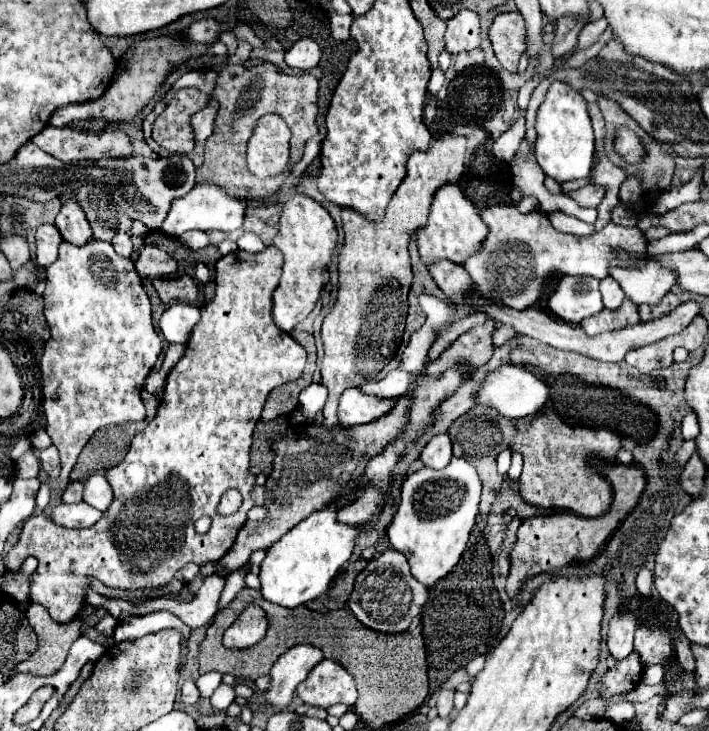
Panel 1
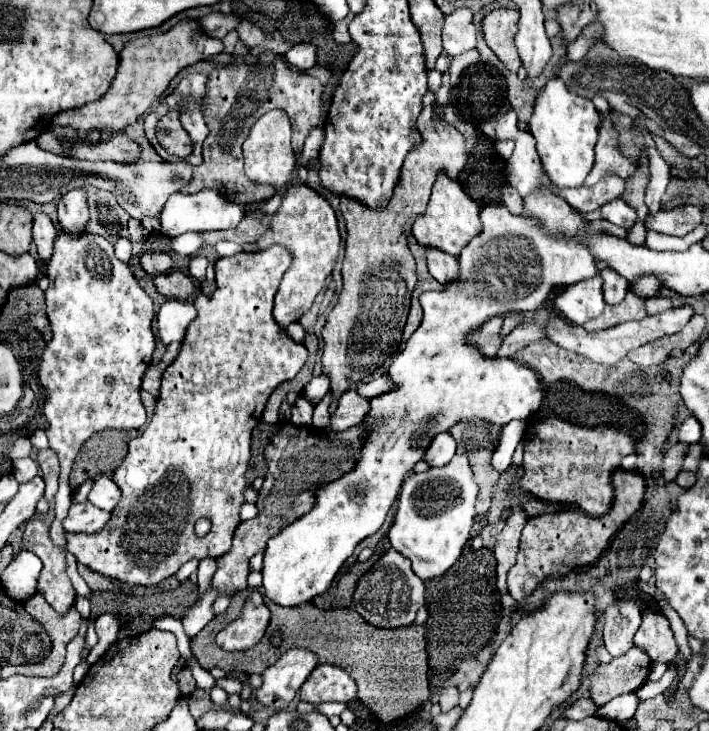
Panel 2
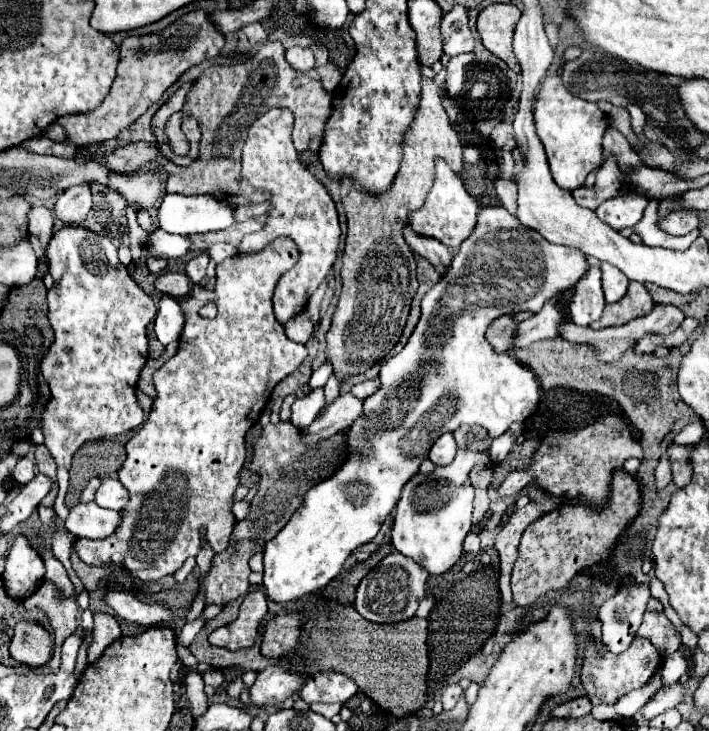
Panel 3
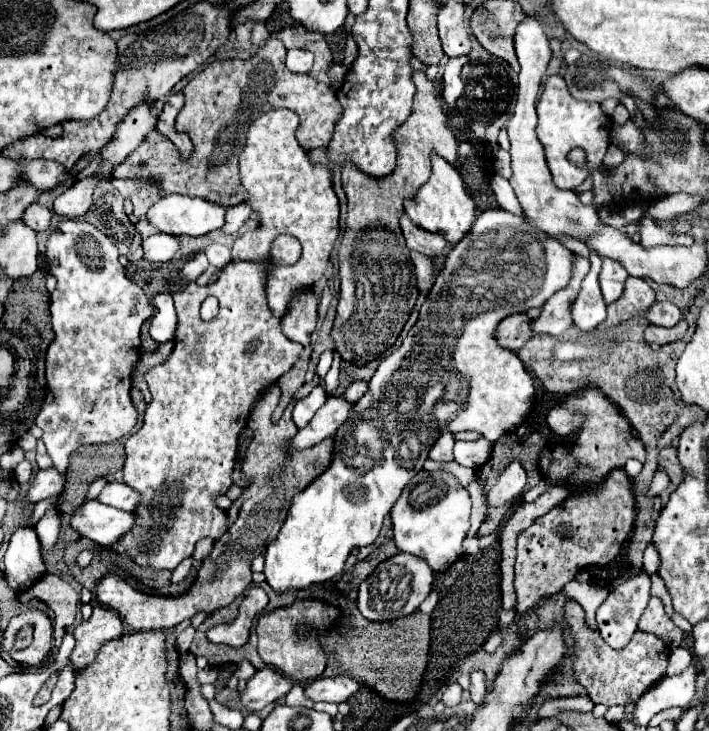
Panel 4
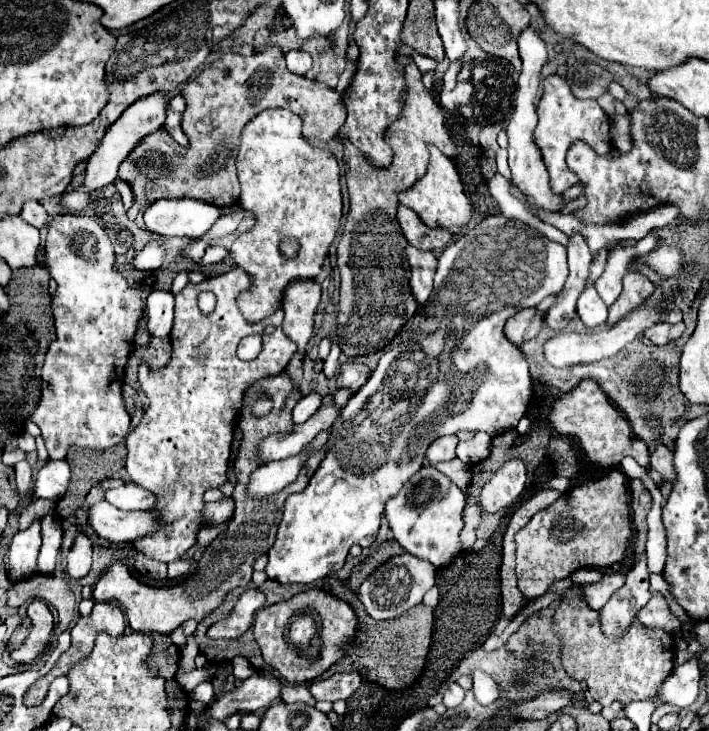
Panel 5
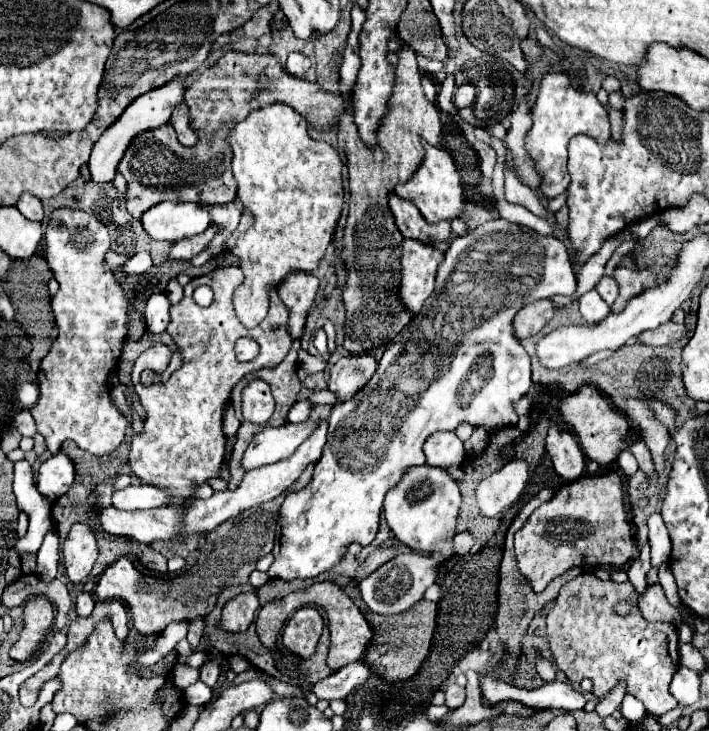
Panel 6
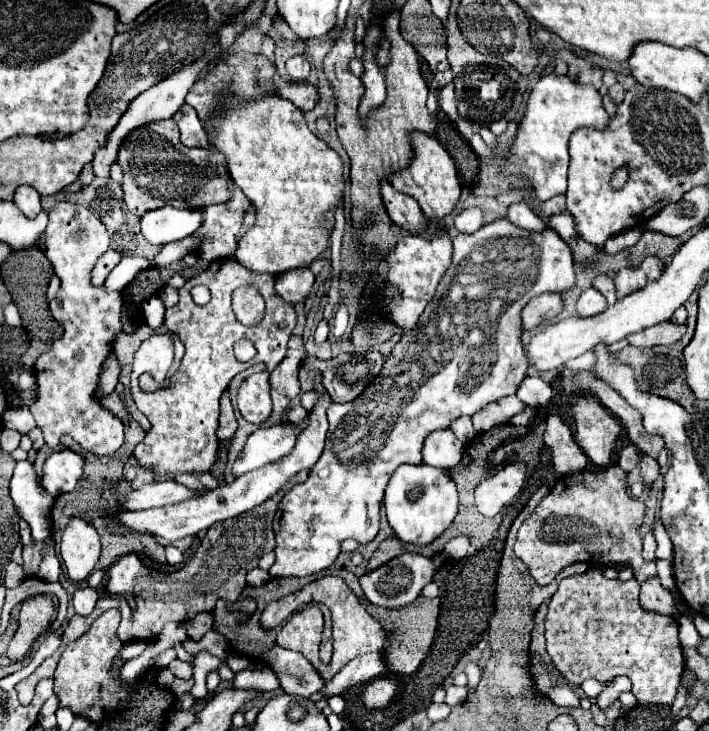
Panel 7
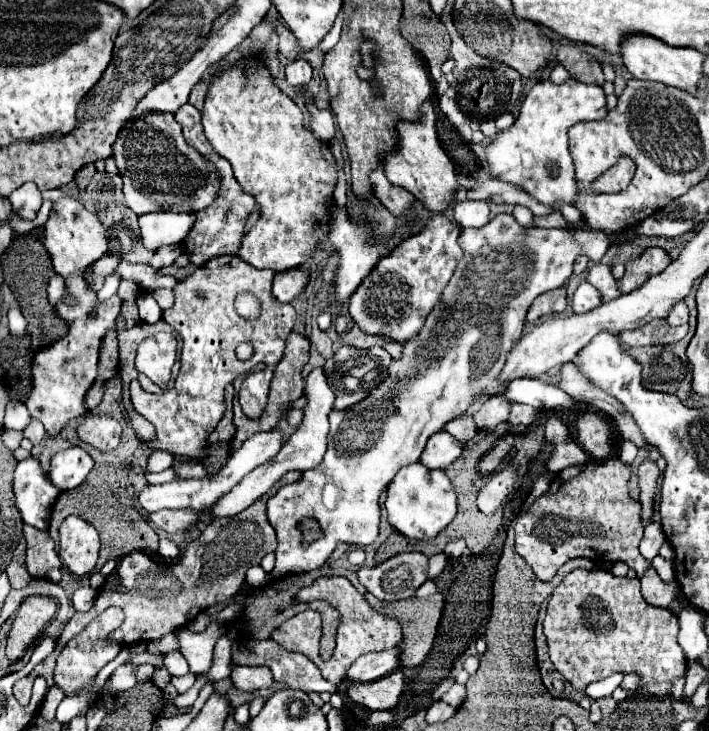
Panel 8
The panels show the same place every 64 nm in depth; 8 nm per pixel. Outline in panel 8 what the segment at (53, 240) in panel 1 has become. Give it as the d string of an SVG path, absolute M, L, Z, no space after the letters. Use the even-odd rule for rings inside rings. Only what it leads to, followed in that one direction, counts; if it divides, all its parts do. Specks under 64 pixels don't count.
M26 182L22 184L16 192L10 194L10 202L12 202L12 208L14 212L24 218L24 220L34 220L38 210L40 210L40 204L42 204L42 196L40 196L40 190L38 186L34 186L34 182Z

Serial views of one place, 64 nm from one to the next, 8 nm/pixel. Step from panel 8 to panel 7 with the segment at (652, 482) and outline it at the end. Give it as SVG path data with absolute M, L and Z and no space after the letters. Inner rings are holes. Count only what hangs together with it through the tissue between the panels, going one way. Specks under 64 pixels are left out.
M642 454L642 460L640 460L640 468L642 468L642 478L644 478L644 484L652 484L658 474L660 474L660 466L654 458Z

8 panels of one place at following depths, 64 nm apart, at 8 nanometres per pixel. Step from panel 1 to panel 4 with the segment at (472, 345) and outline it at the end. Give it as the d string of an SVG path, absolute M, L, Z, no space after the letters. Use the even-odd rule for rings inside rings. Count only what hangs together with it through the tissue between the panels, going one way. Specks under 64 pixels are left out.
M526 312L512 314L500 322L496 328L496 338L504 348L518 350L532 338L532 322L534 320Z

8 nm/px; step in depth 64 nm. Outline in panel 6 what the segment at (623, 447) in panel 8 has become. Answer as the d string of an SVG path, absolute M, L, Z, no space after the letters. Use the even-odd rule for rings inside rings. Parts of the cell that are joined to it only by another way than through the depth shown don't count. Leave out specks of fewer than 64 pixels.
M628 450L618 456L618 466L622 468L622 472L624 472L626 476L632 476L632 474L638 470L638 462L636 462L634 454L628 452Z

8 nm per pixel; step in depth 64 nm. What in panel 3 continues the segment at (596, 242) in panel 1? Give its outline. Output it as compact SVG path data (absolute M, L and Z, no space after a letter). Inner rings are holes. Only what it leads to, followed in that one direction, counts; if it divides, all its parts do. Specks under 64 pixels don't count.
M506 208L480 210L478 224L452 258L452 266L424 296L420 322L406 346L382 364L382 368L392 368L392 394L388 392L388 386L380 384L378 390L364 400L364 416L344 430L348 460L344 460L330 478L318 482L304 494L300 508L288 524L266 544L264 586L274 602L302 598L336 578L350 552L378 534L382 522L394 510L404 484L418 472L420 464L428 458L428 450L444 432L454 432L462 424L482 426L488 436L496 440L510 424L524 422L536 410L540 388L534 374L510 354L496 352L486 340L486 330L504 314L542 308L546 300L570 290L588 268L582 250L544 240L540 232L526 228Z

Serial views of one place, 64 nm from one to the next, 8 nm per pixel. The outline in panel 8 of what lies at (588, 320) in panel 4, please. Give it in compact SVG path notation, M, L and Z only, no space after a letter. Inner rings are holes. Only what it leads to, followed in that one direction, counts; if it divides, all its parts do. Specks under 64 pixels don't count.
M582 282L578 286L578 290L574 292L574 298L572 298L572 310L574 310L574 314L584 314L584 312L596 308L598 304L600 304L598 290L592 284Z

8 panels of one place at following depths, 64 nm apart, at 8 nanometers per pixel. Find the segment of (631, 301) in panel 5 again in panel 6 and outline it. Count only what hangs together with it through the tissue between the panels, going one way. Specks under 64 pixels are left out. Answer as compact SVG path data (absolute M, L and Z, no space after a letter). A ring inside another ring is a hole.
M622 266L622 268L616 268L614 278L618 282L620 294L618 294L612 310L622 310L626 306L628 298L632 298L632 296L640 294L642 290L646 290L646 288L650 288L650 286L656 284L656 276L652 274L650 268L644 268L644 270L640 270L640 272L634 274L634 270Z

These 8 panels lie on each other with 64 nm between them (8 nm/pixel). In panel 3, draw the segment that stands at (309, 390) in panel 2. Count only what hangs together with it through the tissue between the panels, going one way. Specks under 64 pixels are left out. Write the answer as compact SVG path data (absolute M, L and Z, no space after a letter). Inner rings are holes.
M324 360L324 362L320 364L320 368L316 368L316 370L312 372L312 376L310 376L310 386L312 386L312 390L314 390L314 388L322 388L322 386L326 384L326 380L328 380L330 374L332 374L332 366L330 366L328 360Z

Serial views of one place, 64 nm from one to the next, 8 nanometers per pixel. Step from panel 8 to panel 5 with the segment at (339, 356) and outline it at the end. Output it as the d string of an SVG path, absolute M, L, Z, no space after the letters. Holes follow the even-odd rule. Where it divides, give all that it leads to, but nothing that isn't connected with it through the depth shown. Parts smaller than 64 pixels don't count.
M344 362L340 364L340 372L336 374L336 388L348 388L352 394L364 386L364 382L370 378L370 368L360 362Z

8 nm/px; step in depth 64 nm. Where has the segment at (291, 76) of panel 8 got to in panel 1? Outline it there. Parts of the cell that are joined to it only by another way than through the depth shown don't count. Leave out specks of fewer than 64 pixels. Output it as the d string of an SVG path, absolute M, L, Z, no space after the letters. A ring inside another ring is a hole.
M302 38L286 52L286 64L298 70L310 70L320 62L320 48L314 40Z

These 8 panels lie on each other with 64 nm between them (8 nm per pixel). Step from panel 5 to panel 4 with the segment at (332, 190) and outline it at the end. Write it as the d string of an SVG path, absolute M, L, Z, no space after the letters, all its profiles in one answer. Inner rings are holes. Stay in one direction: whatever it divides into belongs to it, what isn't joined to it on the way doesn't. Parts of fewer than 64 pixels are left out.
M268 110L250 124L246 144L240 154L240 180L248 192L246 204L260 216L260 226L258 230L236 238L232 246L232 260L268 266L264 294L270 312L278 318L286 314L296 290L310 288L324 276L330 252L340 234L340 202L332 184L332 168L310 160L308 150L296 140L298 124L300 120L292 110ZM280 234L290 234L302 244L302 256L296 264L282 266L272 262L270 244Z

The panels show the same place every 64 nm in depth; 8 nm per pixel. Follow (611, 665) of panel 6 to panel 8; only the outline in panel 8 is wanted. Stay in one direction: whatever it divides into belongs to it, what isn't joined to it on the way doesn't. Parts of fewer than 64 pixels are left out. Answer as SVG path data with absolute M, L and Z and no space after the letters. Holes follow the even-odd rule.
M584 568L564 576L552 592L544 618L550 660L578 692L616 672L636 672L642 676L640 694L668 696L674 678L686 672L686 658L678 644L678 628L676 614L644 602L638 578Z

